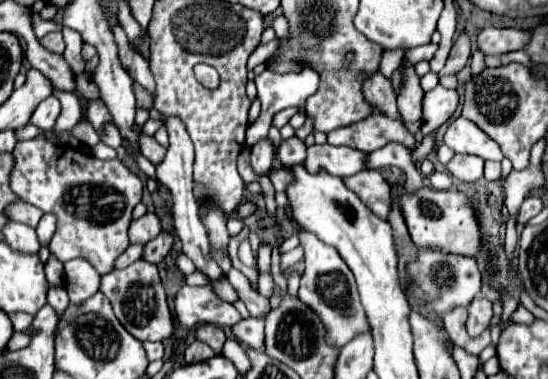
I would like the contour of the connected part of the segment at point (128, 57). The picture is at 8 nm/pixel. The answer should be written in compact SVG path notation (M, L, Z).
M111 16L112 33L118 46L118 54L122 66L134 81L138 81L145 89L152 93L155 99L155 81L150 71L149 63L140 54L133 51L123 28L117 23L116 17Z

